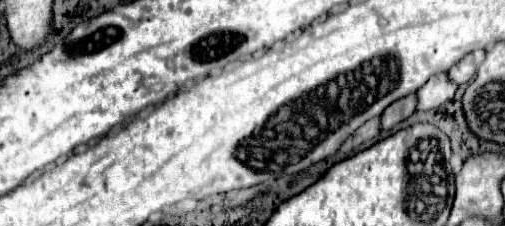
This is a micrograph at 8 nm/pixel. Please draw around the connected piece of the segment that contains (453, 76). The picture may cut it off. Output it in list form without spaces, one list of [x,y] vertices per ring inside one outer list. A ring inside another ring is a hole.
[[[466,56],[466,60],[460,60],[454,68],[450,68],[448,72],[448,78],[454,82],[454,84],[466,84],[472,80],[476,68],[474,68],[474,62],[472,62],[472,56]]]

